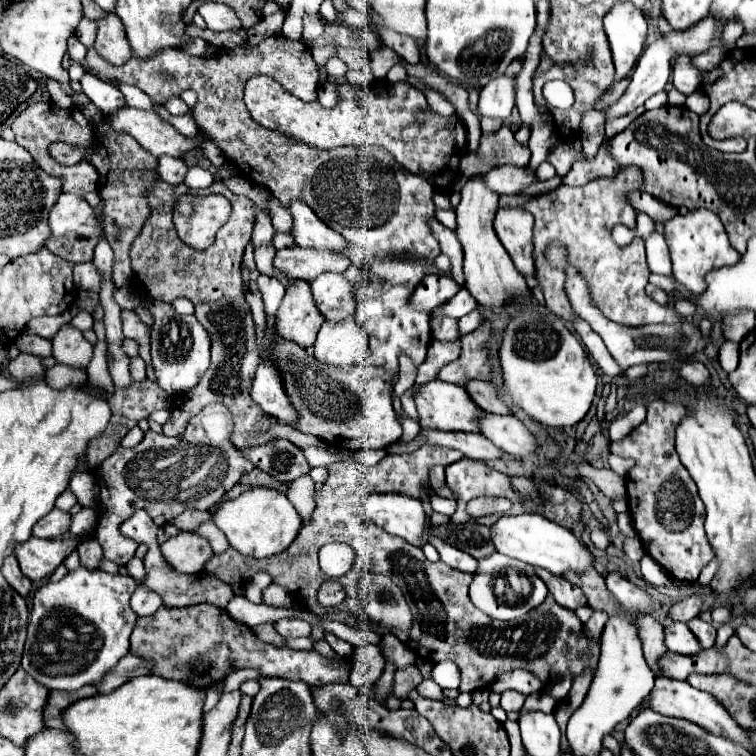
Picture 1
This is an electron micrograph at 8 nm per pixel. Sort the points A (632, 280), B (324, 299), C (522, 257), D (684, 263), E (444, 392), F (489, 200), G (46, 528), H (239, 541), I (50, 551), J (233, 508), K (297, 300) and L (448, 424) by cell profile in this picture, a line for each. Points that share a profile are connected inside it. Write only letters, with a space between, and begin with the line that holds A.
A
B
C
D
E L
F
G
H J
I
K

